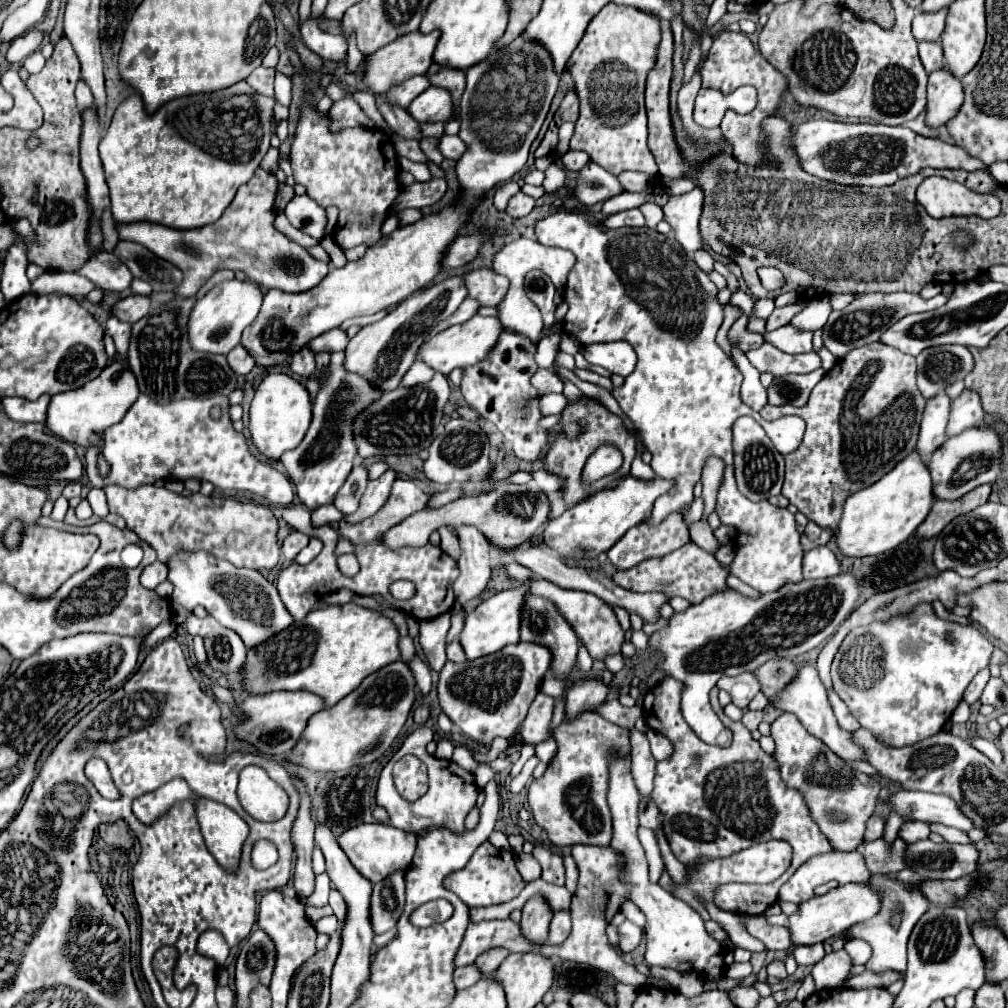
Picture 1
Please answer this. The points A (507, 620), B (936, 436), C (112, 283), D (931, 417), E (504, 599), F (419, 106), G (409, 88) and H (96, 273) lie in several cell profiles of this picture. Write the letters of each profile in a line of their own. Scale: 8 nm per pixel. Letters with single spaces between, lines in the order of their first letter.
A E
B D
C H
F
G

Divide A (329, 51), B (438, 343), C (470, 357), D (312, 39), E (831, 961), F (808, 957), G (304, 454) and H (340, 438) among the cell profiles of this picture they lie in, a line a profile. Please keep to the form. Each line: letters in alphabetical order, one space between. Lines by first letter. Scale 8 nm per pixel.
A D
B C
E
F
G H

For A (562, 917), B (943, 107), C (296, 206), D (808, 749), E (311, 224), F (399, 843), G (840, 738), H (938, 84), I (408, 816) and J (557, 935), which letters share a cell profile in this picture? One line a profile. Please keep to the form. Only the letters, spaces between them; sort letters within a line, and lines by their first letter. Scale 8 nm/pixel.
A J
B H
C E
D
F
G
I

